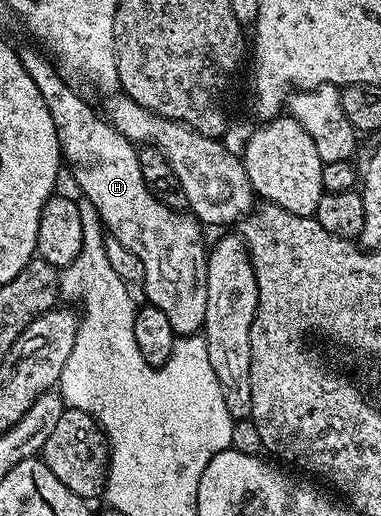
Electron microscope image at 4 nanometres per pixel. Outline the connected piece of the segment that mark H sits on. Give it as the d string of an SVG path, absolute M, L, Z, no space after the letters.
M24 48L18 50L18 58L24 64L24 68L28 72L28 76L32 76L32 84L36 84L36 88L40 88L40 96L44 96L44 104L48 104L48 116L52 116L52 124L56 124L56 136L58 137L58 143L62 149L62 156L65 165L70 166L70 174L74 177L74 182L76 185L82 189L81 197L87 202L91 202L96 208L98 217L102 219L103 227L108 228L109 233L116 240L120 240L120 244L124 244L124 248L128 248L128 252L132 252L140 260L140 264L144 264L144 284L145 284L145 294L147 303L156 308L160 308L164 312L164 316L168 318L168 322L172 325L175 335L178 336L190 336L197 335L205 325L206 314L207 314L207 286L206 286L206 260L208 257L208 242L202 239L202 231L204 231L204 226L199 222L192 213L183 212L180 210L174 210L171 206L165 206L159 198L157 198L148 188L148 184L144 180L144 172L142 171L142 165L138 159L138 150L136 149L135 143L129 141L125 138L120 131L111 126L105 117L99 111L94 111L64 79L58 75L59 67L55 65L53 61L45 53L41 54L38 50L24 50Z

